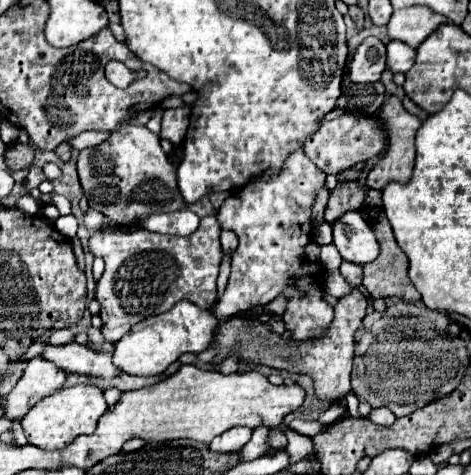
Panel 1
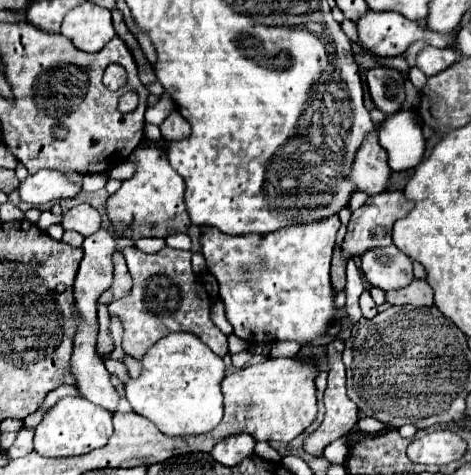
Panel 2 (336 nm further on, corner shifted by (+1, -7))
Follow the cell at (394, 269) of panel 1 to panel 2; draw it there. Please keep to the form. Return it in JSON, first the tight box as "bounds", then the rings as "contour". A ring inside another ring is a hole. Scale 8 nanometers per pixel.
{"bounds":[387,279,433,307],"contour":[[[415,279],[409,287],[401,291],[389,291],[387,293],[387,303],[391,305],[417,305],[417,307],[433,307],[433,289],[429,287],[427,281]]]}

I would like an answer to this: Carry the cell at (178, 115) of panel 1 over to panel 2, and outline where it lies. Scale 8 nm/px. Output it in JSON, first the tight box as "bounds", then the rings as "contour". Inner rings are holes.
{"bounds":[161,111,191,141],"contour":[[[173,111],[163,123],[161,123],[161,133],[165,141],[181,141],[191,135],[191,125],[187,119],[181,117],[179,111]]]}

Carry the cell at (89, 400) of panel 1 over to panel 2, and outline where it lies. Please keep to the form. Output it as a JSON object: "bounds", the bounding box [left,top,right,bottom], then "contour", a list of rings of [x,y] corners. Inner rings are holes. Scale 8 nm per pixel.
{"bounds":[33,397,113,457],"contour":[[[63,397],[57,401],[45,419],[35,427],[33,449],[43,457],[71,457],[85,455],[93,449],[103,447],[113,435],[113,423],[109,411],[89,403],[85,397]]]}

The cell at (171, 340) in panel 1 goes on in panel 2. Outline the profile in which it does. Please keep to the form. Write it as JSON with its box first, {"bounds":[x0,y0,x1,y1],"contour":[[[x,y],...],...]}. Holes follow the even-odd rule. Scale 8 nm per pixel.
{"bounds":[125,333,225,437],"contour":[[[173,333],[157,341],[141,359],[143,373],[125,385],[125,395],[135,413],[141,413],[157,425],[167,437],[201,435],[221,423],[223,395],[221,381],[225,363],[205,343],[189,333]]]}

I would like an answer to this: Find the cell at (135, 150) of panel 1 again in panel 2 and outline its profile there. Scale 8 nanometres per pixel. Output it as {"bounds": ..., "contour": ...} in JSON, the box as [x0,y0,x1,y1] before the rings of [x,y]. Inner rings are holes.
{"bounds":[107,147,191,239],"contour":[[[139,147],[139,151],[131,155],[137,163],[135,175],[121,185],[121,189],[109,197],[107,215],[113,223],[113,233],[127,231],[131,239],[143,237],[167,237],[171,233],[185,233],[191,225],[187,205],[183,199],[185,179],[169,167],[165,153],[155,147]]]}

